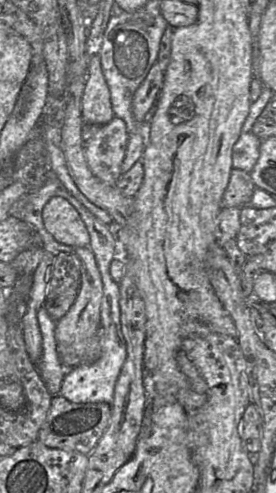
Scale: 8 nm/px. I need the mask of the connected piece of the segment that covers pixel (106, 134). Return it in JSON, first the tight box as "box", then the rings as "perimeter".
{"box":[82,117,128,186],"perimeter":[[[115,117],[103,126],[84,124],[82,137],[92,173],[104,183],[116,186],[128,144],[126,123]]]}

